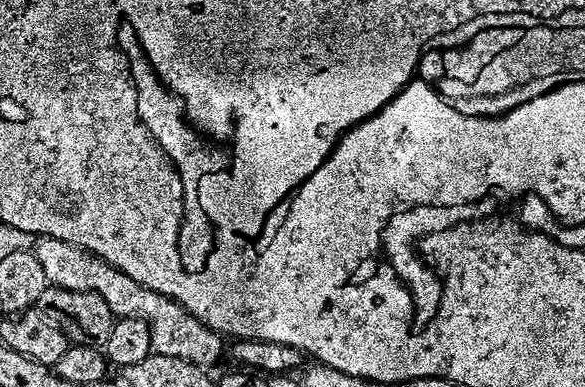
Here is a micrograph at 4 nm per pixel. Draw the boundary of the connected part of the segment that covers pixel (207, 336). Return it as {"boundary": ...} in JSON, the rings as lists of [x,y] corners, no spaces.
{"boundary":[[[38,237],[32,251],[36,255],[36,259],[40,259],[40,263],[44,267],[44,275],[49,284],[56,287],[68,287],[68,291],[92,291],[96,295],[100,295],[100,299],[104,299],[104,303],[108,303],[108,307],[114,313],[115,318],[139,317],[144,319],[148,323],[152,335],[153,352],[160,355],[176,356],[177,359],[184,359],[188,363],[203,367],[211,367],[210,365],[216,364],[221,357],[224,357],[224,345],[222,349],[223,334],[208,328],[206,324],[192,316],[174,298],[165,297],[160,295],[160,291],[152,291],[148,287],[136,283],[136,279],[124,275],[124,271],[112,267],[112,263],[100,259],[95,253],[76,247],[72,243],[64,243],[64,239],[52,239],[51,237]]]}

